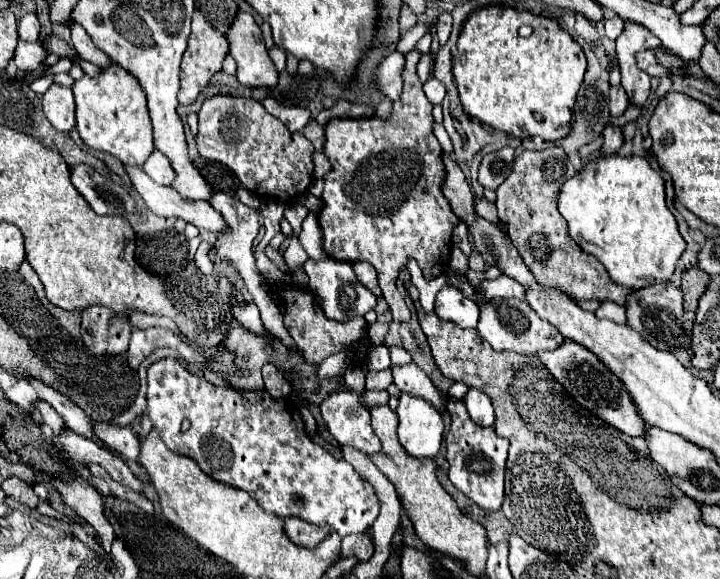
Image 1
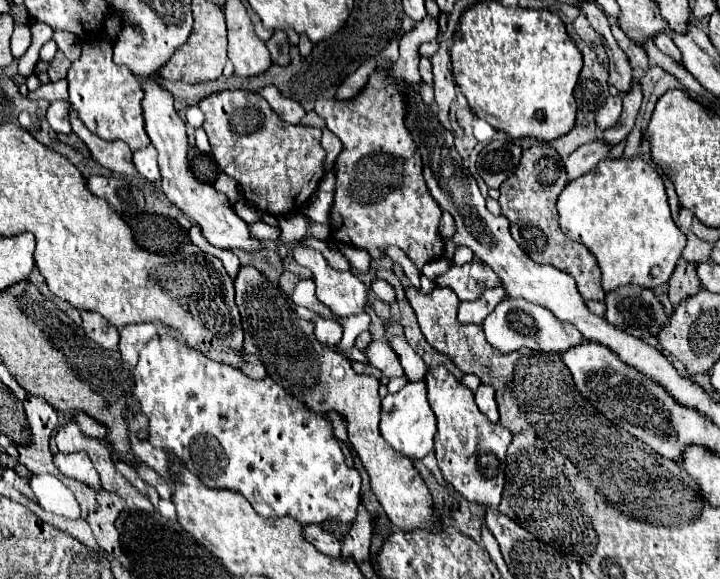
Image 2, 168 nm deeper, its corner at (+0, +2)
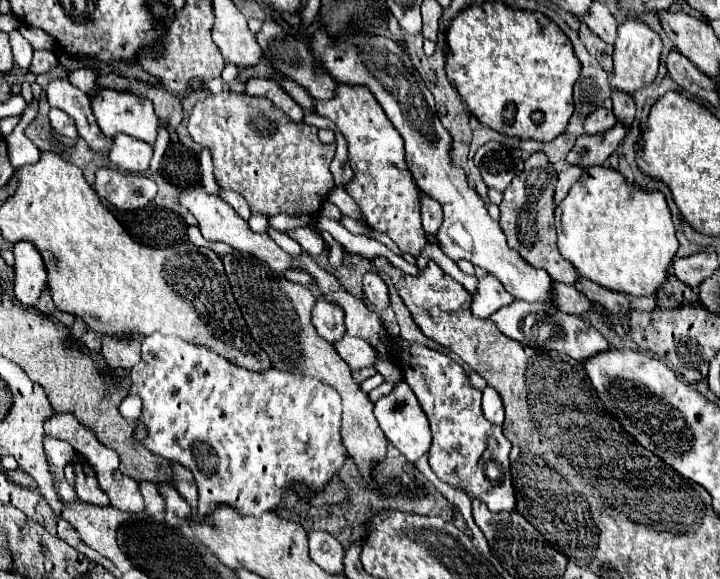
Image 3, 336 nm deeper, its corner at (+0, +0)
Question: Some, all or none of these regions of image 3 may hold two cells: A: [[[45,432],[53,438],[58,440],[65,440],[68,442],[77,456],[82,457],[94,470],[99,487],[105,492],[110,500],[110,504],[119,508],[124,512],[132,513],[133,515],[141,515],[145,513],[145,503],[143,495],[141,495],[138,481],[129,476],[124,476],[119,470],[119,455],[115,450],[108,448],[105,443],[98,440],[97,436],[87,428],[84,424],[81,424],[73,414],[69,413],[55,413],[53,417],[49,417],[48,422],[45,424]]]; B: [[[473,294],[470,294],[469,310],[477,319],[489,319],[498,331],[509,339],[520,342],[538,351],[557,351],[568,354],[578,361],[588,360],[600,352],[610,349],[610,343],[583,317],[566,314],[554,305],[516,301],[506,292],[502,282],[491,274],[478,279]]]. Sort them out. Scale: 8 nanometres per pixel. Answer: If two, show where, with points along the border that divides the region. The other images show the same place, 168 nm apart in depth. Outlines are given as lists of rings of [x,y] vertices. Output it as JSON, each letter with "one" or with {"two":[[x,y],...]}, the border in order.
{"A":"one","B":{"two":[[515,300],[500,307],[487,318]]}}

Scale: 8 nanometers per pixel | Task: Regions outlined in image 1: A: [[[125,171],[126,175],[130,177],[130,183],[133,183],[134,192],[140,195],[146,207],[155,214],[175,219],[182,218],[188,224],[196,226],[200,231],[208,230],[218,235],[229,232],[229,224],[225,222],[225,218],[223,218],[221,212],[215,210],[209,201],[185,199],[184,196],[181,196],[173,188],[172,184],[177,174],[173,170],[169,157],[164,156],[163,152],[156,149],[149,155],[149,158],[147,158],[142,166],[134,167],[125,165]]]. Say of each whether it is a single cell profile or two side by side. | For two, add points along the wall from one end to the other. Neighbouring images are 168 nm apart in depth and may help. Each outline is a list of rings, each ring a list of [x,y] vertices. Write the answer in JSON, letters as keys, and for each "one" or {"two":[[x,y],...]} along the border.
{"A":{"two":[[142,166],[142,169],[155,182],[171,186]]}}

